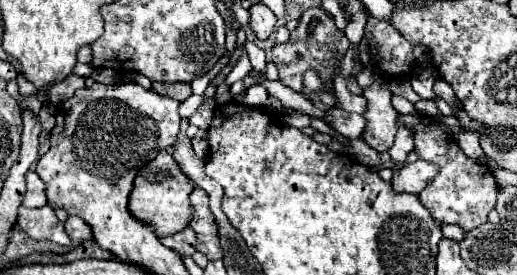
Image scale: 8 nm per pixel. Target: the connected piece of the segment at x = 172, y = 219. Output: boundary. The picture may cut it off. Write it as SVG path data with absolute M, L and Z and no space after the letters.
M164 150L150 164L146 164L134 180L134 190L130 194L130 212L142 222L154 224L156 234L170 236L184 230L192 218L190 194L194 190L194 182L180 170L176 160Z

